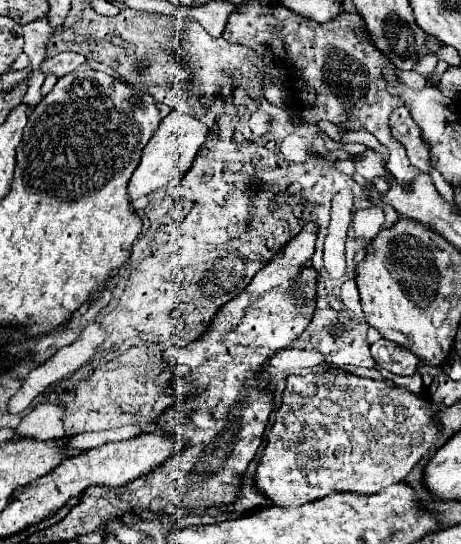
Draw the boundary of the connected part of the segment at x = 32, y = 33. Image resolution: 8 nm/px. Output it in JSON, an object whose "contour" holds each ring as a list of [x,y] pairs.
{"contour":[[[37,18],[33,24],[25,24],[23,26],[23,38],[25,38],[25,46],[23,52],[29,56],[31,60],[31,70],[41,68],[41,62],[45,60],[45,44],[51,36],[53,28],[45,18]]]}

